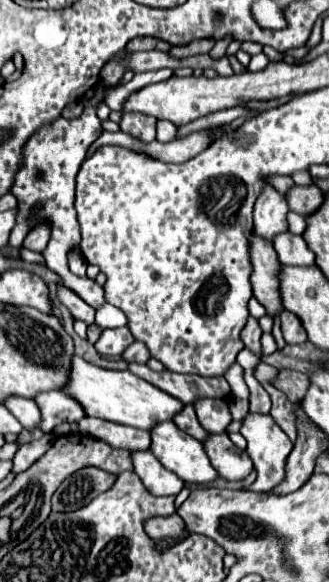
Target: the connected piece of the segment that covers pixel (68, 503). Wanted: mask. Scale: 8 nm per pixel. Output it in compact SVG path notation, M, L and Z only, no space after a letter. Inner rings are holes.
M83 468L69 476L53 494L53 512L73 512L87 506L95 496L103 494L115 484L115 476L99 468Z

